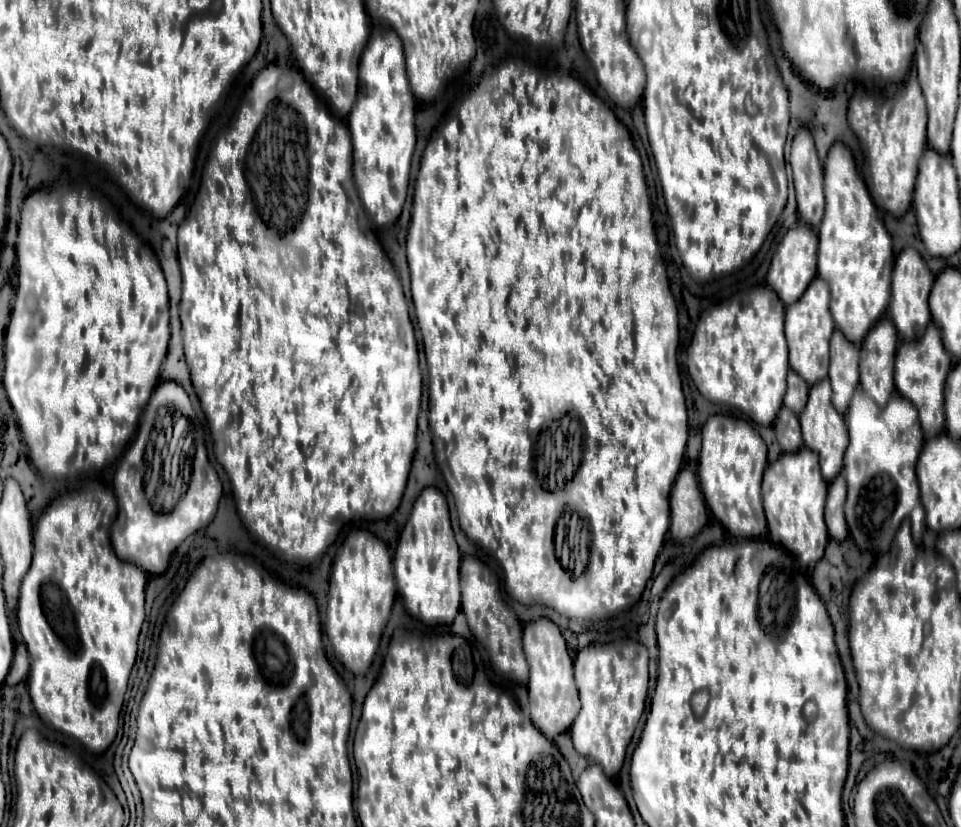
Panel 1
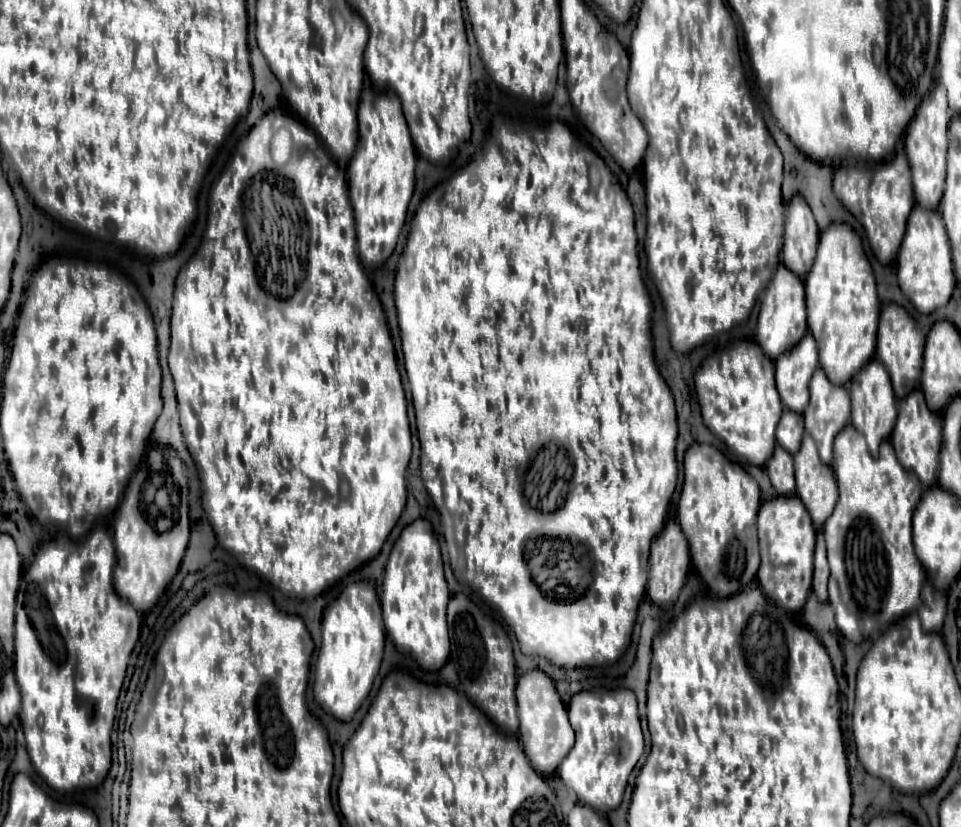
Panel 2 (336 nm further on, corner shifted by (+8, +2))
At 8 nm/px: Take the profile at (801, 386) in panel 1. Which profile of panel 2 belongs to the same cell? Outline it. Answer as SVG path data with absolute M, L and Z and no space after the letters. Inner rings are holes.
M785 408L783 410L783 416L777 424L777 442L781 446L785 446L785 450L789 450L791 454L797 452L797 446L801 444L801 436L805 432L805 426L803 426L803 416Z

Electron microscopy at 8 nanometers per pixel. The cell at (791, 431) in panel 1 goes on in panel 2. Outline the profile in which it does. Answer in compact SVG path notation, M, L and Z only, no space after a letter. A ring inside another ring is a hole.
M779 444L775 446L771 458L765 464L765 470L771 478L771 484L775 486L777 494L795 494L795 482L793 482L793 458L791 454L781 448Z

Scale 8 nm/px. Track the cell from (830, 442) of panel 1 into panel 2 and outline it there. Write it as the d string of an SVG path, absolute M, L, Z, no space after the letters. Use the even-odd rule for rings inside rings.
M805 432L801 440L801 448L793 454L795 460L795 480L797 480L797 496L805 502L815 528L823 526L833 506L837 504L837 480L833 476L831 466L823 464L813 438Z

